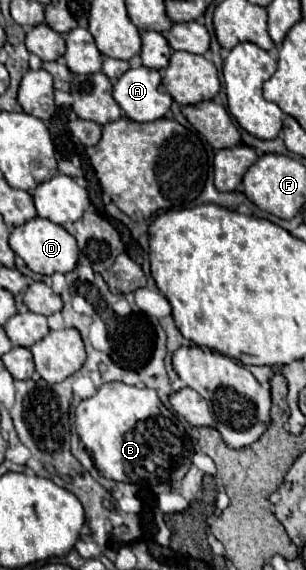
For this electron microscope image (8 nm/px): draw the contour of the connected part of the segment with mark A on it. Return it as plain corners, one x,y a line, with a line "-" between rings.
148,67
128,69
114,83
112,95
120,105
120,109
132,121
150,123
162,119
172,105
172,97
158,89
160,81
162,77
156,69
148,69

